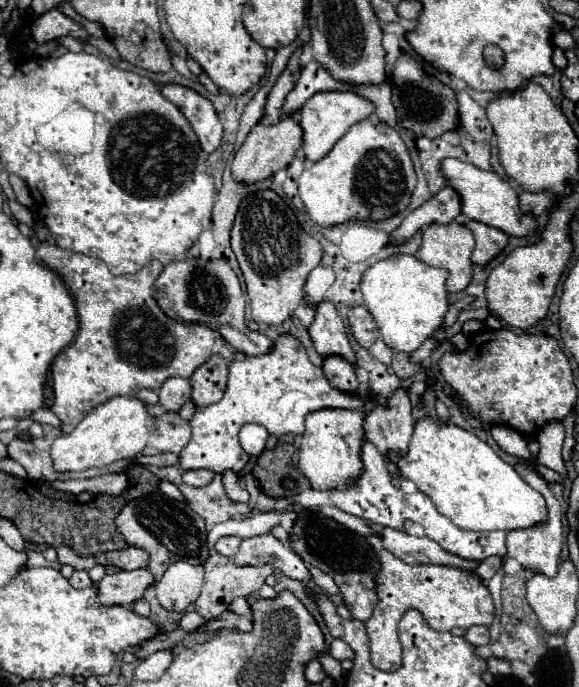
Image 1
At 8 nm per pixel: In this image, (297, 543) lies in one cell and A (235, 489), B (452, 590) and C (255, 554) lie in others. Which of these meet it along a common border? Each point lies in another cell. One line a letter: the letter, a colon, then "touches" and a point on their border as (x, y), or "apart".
A: apart
B: touches (375, 586)
C: touches (298, 555)

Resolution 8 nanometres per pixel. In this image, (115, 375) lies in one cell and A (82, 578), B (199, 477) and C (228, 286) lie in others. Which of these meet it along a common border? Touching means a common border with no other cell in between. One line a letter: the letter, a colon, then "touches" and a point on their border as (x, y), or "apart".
A: apart
B: apart
C: touches (171, 317)

